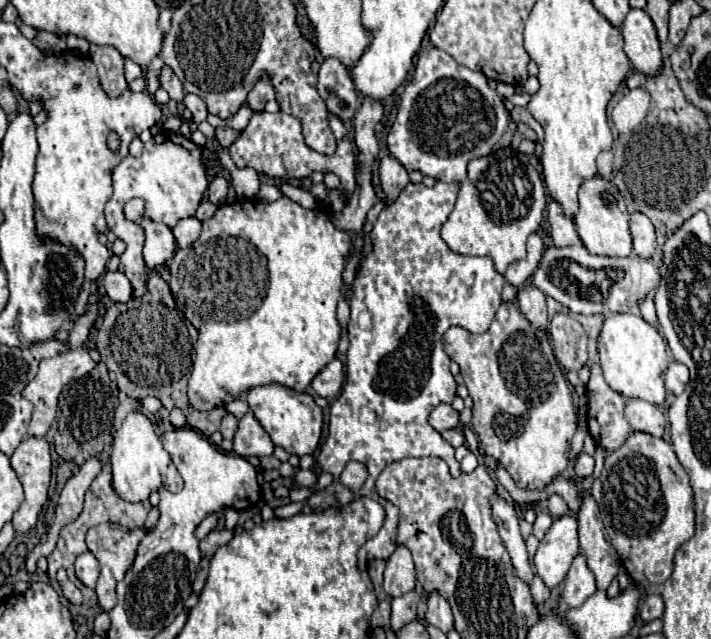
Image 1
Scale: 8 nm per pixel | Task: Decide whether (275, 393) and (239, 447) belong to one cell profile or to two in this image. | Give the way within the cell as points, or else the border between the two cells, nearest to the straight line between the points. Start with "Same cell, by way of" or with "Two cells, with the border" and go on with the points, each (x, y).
Two cells, with the border (249, 412), (254, 414), (256, 421), (268, 433), (275, 446)

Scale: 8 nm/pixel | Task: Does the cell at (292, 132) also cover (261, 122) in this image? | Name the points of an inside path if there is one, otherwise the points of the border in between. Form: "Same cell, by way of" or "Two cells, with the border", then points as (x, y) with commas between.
Same cell, by way of (277, 129)

